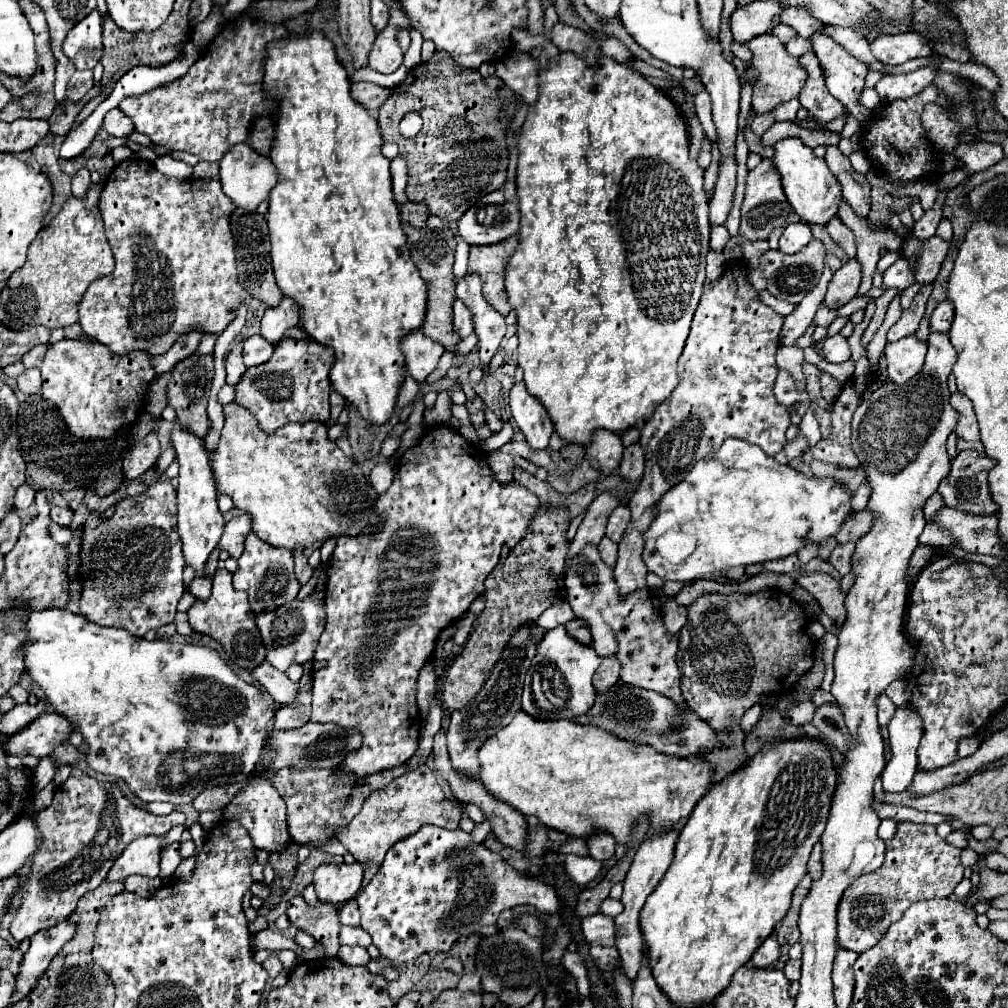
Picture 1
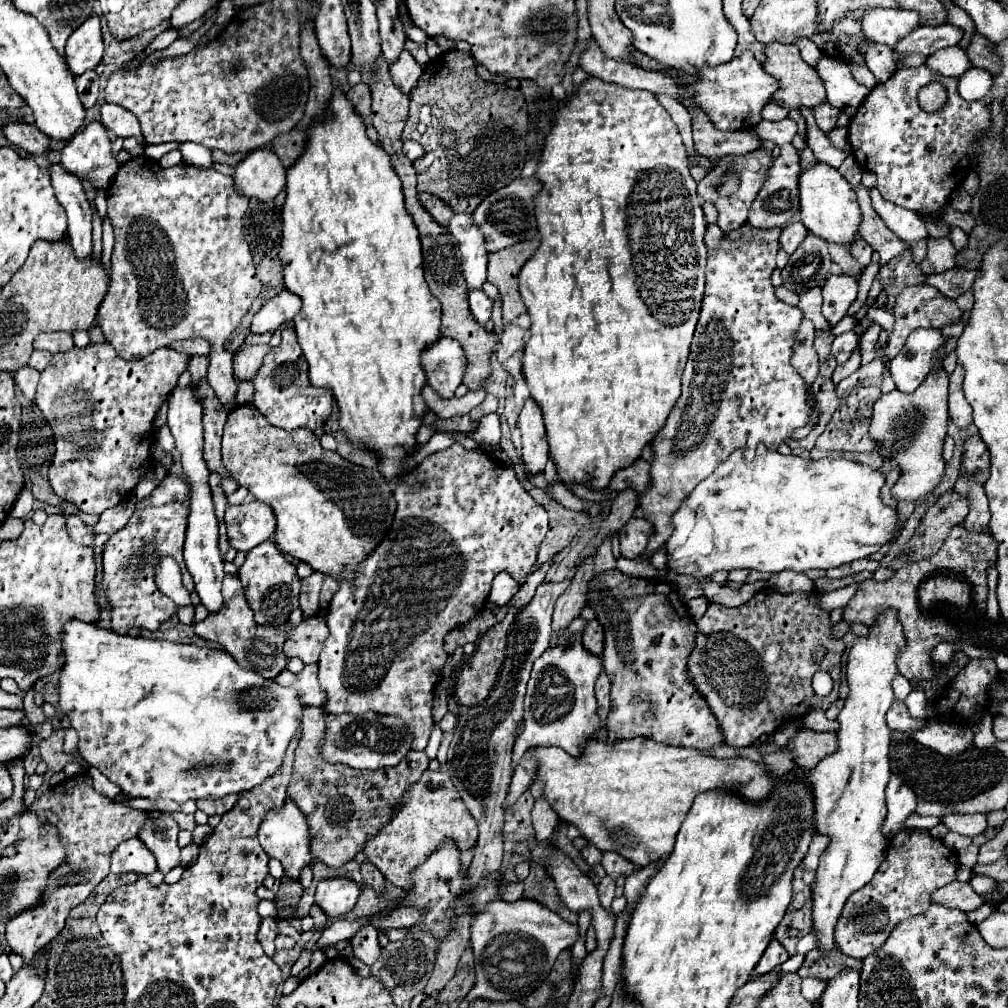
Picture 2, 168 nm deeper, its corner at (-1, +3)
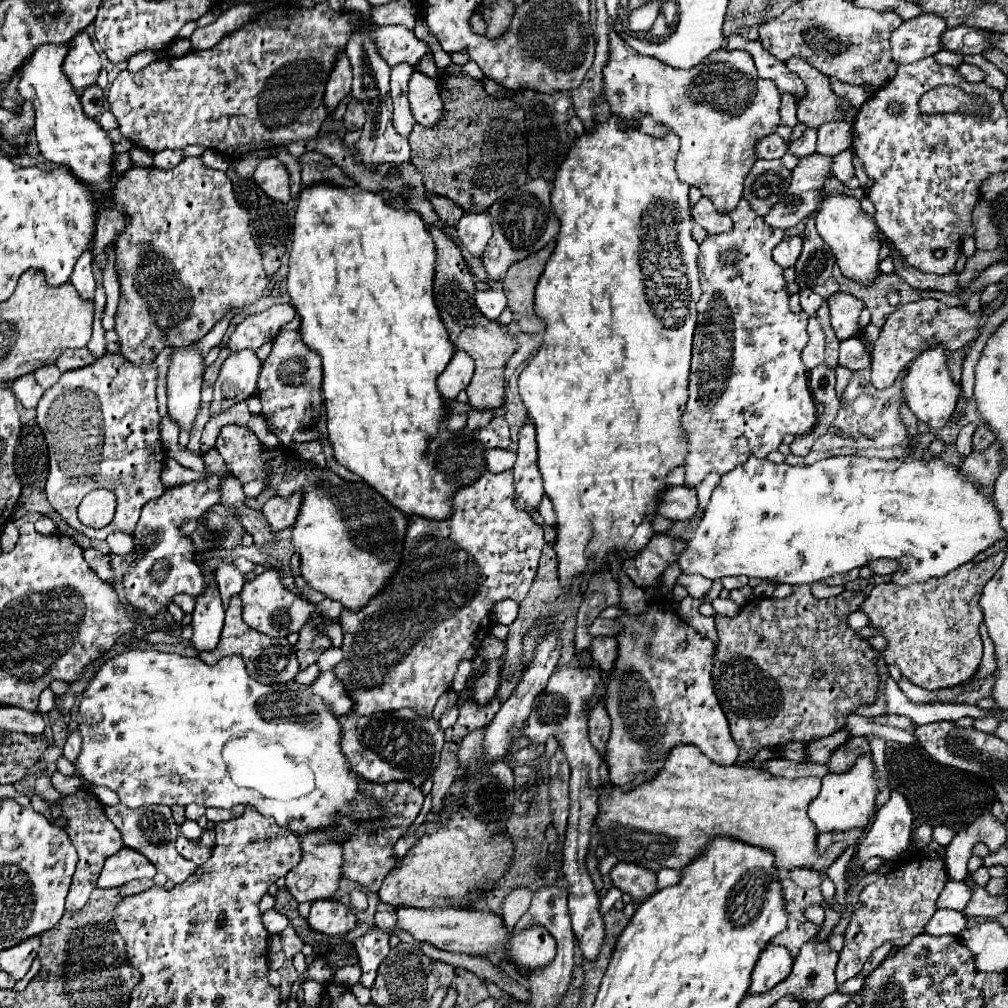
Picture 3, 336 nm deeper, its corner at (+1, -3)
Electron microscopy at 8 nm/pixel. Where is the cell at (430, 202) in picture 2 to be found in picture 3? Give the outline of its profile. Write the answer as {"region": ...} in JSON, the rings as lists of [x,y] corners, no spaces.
{"region":[[[428,195],[428,201],[432,203],[432,207],[434,207],[434,211],[436,211],[436,215],[440,217],[440,221],[446,225],[446,227],[454,227],[456,223],[458,223],[458,219],[462,217],[462,209],[456,205],[456,203],[452,203],[450,199],[444,199],[444,197],[440,197],[440,195]]]}

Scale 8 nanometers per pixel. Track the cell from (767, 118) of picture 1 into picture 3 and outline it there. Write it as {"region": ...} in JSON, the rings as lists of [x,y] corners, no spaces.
{"region":[[[782,97],[780,123],[788,125],[788,127],[794,127],[798,123],[798,119],[796,119],[796,99],[794,97]]]}

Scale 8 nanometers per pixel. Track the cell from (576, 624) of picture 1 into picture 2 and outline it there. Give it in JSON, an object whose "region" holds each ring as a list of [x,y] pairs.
{"region":[[[596,619],[594,621],[588,621],[586,631],[584,631],[584,637],[582,637],[582,643],[584,643],[584,647],[590,653],[602,655],[602,651],[604,651],[604,627]]]}

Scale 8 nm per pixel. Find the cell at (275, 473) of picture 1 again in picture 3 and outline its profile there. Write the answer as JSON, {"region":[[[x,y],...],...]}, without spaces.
{"region":[[[224,425],[218,435],[216,449],[226,461],[226,465],[232,469],[232,473],[240,479],[240,483],[268,481],[266,487],[274,489],[276,495],[284,499],[288,499],[294,493],[300,493],[302,503],[300,503],[296,523],[290,527],[292,531],[290,543],[294,545],[296,553],[302,559],[300,575],[306,579],[306,583],[312,589],[324,593],[330,599],[340,601],[342,607],[346,609],[358,609],[358,607],[364,607],[386,585],[386,581],[392,577],[392,573],[396,571],[400,563],[402,539],[406,535],[408,519],[406,515],[402,515],[402,511],[398,511],[392,503],[388,503],[382,495],[378,495],[378,491],[374,491],[366,481],[348,483],[340,479],[334,471],[330,471],[328,467],[316,467],[310,461],[298,459],[298,455],[292,449],[264,451],[264,445],[260,443],[260,439],[250,429],[240,427],[240,425]]]}

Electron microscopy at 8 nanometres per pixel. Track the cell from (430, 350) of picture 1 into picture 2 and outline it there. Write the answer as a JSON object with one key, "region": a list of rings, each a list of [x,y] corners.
{"region":[[[442,337],[436,345],[430,345],[422,353],[422,365],[428,377],[428,385],[440,397],[452,397],[456,387],[462,383],[466,371],[466,353],[454,339]]]}

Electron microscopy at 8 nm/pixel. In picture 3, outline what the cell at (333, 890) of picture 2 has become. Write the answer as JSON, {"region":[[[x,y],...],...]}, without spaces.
{"region":[[[318,899],[312,903],[308,923],[312,929],[326,935],[342,935],[356,925],[356,915],[352,915],[350,907],[332,899]]]}

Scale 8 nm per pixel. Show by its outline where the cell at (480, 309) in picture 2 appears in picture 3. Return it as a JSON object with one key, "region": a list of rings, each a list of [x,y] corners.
{"region":[[[486,289],[476,291],[476,307],[486,315],[486,319],[498,319],[500,313],[506,309],[506,295],[502,289]]]}

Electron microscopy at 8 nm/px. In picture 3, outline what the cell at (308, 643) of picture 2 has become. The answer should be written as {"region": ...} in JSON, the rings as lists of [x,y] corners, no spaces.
{"region":[[[328,647],[328,649],[322,651],[322,655],[318,657],[318,663],[316,663],[316,665],[318,665],[322,671],[332,671],[334,665],[336,665],[340,659],[342,659],[342,651],[336,649],[336,647]]]}

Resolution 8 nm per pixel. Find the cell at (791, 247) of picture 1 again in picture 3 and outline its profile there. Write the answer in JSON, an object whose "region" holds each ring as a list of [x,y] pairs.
{"region":[[[794,235],[794,237],[784,237],[776,247],[774,247],[774,261],[780,267],[794,267],[794,263],[800,257],[800,249],[802,249],[802,237]]]}

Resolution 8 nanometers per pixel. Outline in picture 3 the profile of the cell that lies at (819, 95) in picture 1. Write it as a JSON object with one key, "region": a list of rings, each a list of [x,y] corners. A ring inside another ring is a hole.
{"region":[[[830,121],[818,129],[816,151],[820,155],[832,157],[836,153],[842,153],[844,149],[850,149],[850,143],[852,143],[852,123]],[[848,137],[850,137],[850,141],[848,141]]]}

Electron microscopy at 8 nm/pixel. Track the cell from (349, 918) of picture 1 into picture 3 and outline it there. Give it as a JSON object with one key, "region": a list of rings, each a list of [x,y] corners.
{"region":[[[372,929],[370,933],[366,933],[354,941],[354,947],[358,953],[358,965],[362,967],[360,983],[366,987],[370,987],[374,983],[376,969],[386,959],[386,955],[390,951],[388,937],[390,935],[380,929]]]}

